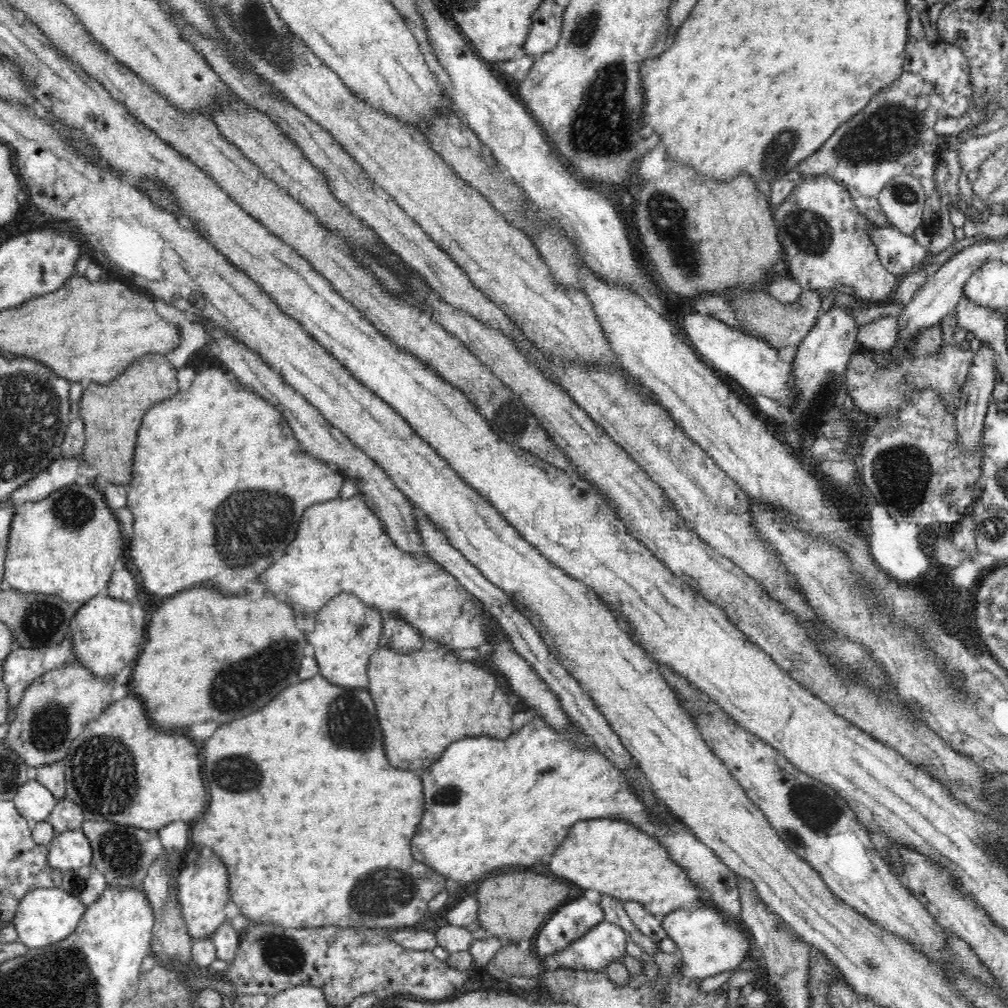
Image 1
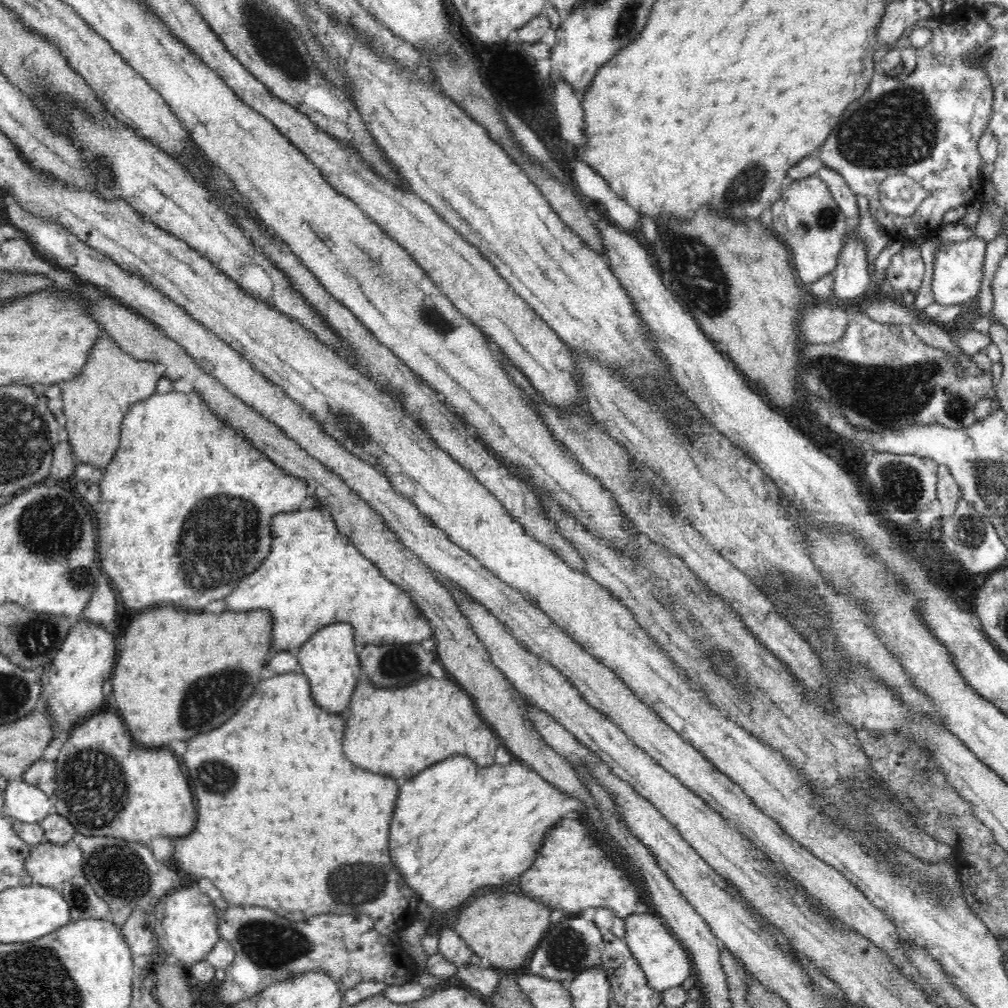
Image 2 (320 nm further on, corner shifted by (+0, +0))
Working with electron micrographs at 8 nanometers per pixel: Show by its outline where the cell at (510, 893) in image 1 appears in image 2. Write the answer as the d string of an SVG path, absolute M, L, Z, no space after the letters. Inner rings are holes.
M489 893L466 902L464 906L466 908L458 914L458 924L454 924L454 928L484 964L498 967L502 972L512 972L524 964L526 956L538 946L552 925L551 910L546 908L546 903L522 894Z

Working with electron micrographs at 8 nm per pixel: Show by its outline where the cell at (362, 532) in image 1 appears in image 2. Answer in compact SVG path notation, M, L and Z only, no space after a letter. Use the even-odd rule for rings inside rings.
M318 506L303 512L300 510L278 514L272 522L272 554L264 559L264 566L260 566L256 574L244 578L238 588L224 599L228 602L226 608L230 608L230 611L268 609L274 616L272 648L278 648L278 652L295 651L317 630L336 622L348 622L354 626L358 652L362 652L366 645L420 644L432 640L436 636L433 624L420 611L410 591L386 577L372 559L361 554L352 539L338 529L334 515Z

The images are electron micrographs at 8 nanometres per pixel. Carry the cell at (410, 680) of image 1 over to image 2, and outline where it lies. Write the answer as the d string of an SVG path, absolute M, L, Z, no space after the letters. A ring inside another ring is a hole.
M428 674L402 688L380 688L364 678L358 681L349 708L346 758L366 770L392 776L400 784L434 762L456 754L470 756L482 766L495 763L500 743L497 734L477 712L473 698L450 678L438 680Z

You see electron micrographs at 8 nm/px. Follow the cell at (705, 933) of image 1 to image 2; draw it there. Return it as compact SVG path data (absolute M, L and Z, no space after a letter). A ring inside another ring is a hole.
M653 910L628 916L624 939L630 945L630 951L636 955L640 962L650 987L655 990L664 992L675 988L686 982L693 974L697 974L695 963L690 957L690 953L686 951L686 947L682 945L682 941L674 935L662 917Z

